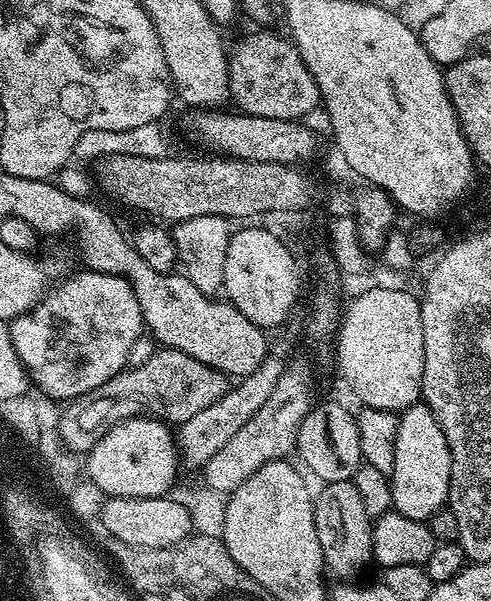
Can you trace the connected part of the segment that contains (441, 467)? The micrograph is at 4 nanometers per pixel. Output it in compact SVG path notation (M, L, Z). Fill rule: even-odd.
M423 404L409 406L399 415L398 436L394 440L394 468L392 480L392 510L427 523L440 510L445 509L450 492L452 457L446 444L442 424L432 409Z

